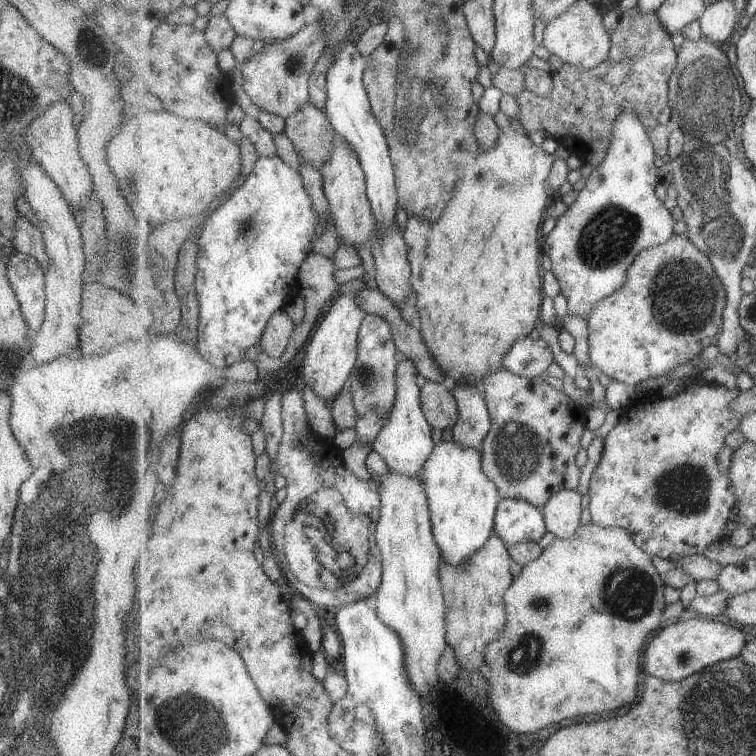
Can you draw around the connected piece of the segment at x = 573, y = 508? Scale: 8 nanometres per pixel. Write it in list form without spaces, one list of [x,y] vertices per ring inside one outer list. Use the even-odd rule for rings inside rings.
[[[564,490],[553,495],[542,509],[547,528],[560,539],[575,538],[577,529],[581,526],[581,494]]]

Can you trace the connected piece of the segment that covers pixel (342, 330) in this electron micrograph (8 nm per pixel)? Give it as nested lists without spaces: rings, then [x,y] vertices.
[[[360,292],[343,293],[334,298],[328,313],[305,345],[302,362],[304,384],[310,386],[319,397],[329,399],[329,402],[334,402],[342,393],[356,367],[358,336],[362,322],[368,315],[360,307]]]

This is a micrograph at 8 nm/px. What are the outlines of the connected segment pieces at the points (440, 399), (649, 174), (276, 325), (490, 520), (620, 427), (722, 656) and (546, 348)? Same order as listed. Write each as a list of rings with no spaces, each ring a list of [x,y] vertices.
[[[424,379],[421,387],[422,407],[433,428],[441,431],[447,428],[453,430],[460,412],[450,384]]]
[[[625,111],[618,116],[613,128],[612,146],[606,159],[588,178],[576,200],[557,218],[547,238],[543,238],[543,253],[551,260],[551,270],[561,283],[561,293],[568,300],[569,313],[587,317],[594,306],[617,289],[628,277],[633,261],[645,250],[669,240],[676,232],[676,221],[669,208],[657,198],[656,148],[648,130],[637,113]]]
[[[284,309],[276,312],[276,315],[269,320],[268,327],[259,342],[261,350],[271,358],[281,358],[287,350],[295,329],[296,325]]]
[[[439,440],[425,463],[422,478],[426,484],[433,534],[436,536],[443,562],[463,567],[495,534],[496,514],[503,500],[498,486],[484,473],[481,448],[466,447],[457,441]]]
[[[694,381],[681,389],[676,395],[669,398],[659,396],[654,401],[639,404],[637,412],[630,412],[623,409],[620,414],[619,422],[611,431],[608,432],[604,439],[604,450],[599,464],[594,469],[588,488],[588,498],[590,502],[588,508],[591,514],[591,520],[602,527],[621,527],[629,531],[636,543],[640,545],[646,553],[653,556],[659,556],[665,560],[675,561],[681,555],[703,555],[704,552],[717,541],[721,541],[723,537],[727,537],[726,528],[728,520],[731,518],[731,510],[733,504],[738,500],[735,485],[732,483],[727,472],[721,470],[717,466],[717,456],[721,452],[721,448],[725,446],[725,438],[733,432],[739,430],[741,419],[745,416],[738,412],[733,412],[729,405],[741,394],[741,389],[730,389],[726,386],[716,385],[715,383],[707,383]]]
[[[699,616],[677,621],[661,629],[661,632],[655,633],[651,638],[646,650],[646,674],[665,680],[683,680],[705,667],[739,657],[749,641],[751,638],[745,632],[741,632],[739,626],[733,628],[720,622],[704,620]]]
[[[528,337],[517,341],[503,359],[503,364],[509,371],[531,378],[547,372],[553,362],[555,354],[551,346],[545,340]]]

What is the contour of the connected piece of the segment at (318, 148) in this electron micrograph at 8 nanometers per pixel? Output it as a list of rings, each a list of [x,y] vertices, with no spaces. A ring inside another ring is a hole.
[[[307,103],[299,112],[292,114],[286,119],[286,136],[292,141],[295,151],[299,154],[301,162],[314,165],[321,170],[322,166],[330,160],[334,151],[337,132],[325,111],[320,111],[314,104]]]

